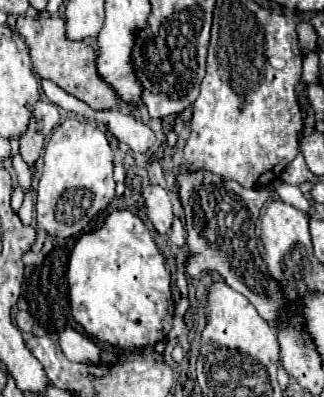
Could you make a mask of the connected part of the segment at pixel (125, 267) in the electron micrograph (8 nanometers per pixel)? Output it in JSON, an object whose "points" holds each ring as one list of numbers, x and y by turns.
{"points":[[130,211,110,213,98,231,86,233,78,239,68,261,66,279,70,287,72,317,90,337,98,339,100,343,108,343,120,351,152,347,154,343,162,341,172,327,174,301,170,293,170,271,166,269,166,259,162,257,142,219]]}

